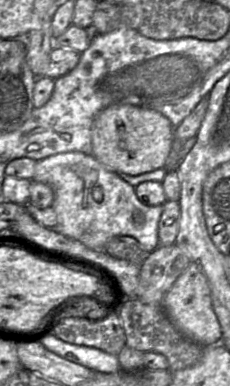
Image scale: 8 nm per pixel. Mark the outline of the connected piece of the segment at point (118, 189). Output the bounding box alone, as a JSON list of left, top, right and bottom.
[32,152,163,253]

